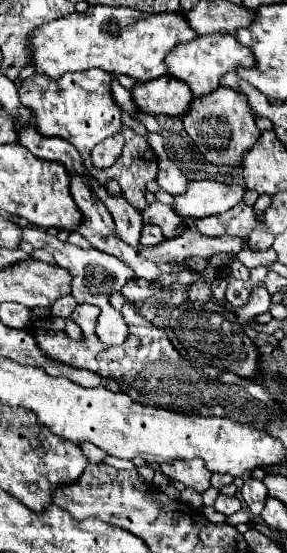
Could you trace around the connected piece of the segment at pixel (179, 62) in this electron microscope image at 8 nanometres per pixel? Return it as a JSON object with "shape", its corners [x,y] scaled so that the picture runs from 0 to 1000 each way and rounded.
{"shape":[[[746,61],[676,69],[676,76],[648,76],[648,83],[613,83],[592,94],[592,105],[578,116],[592,119],[592,137],[627,141],[648,148],[683,177],[704,177],[718,170],[739,170],[767,159],[767,141],[794,130],[822,130],[829,123],[885,123],[885,98],[871,87],[836,80],[822,65],[774,61],[774,69],[746,69]]]}

